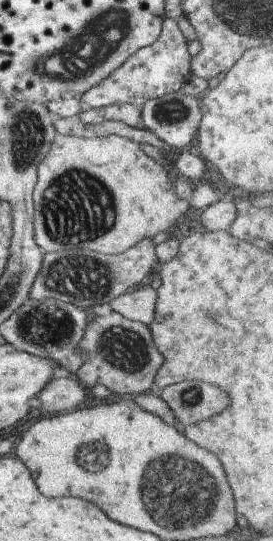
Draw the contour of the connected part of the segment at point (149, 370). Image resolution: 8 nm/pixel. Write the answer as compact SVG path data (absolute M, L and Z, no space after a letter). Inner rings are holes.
M116 312L89 317L77 349L85 354L85 358L74 377L86 391L98 383L114 395L146 393L163 362L163 355L155 348L148 327Z

